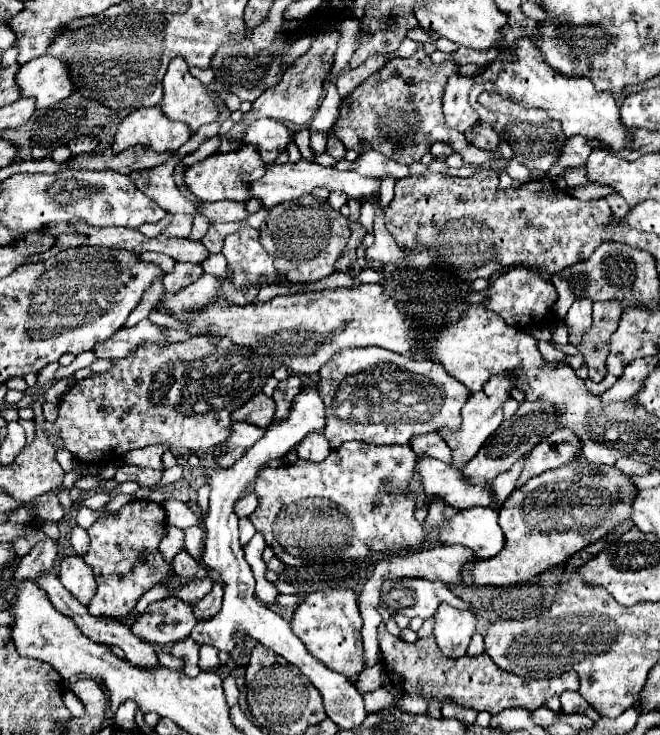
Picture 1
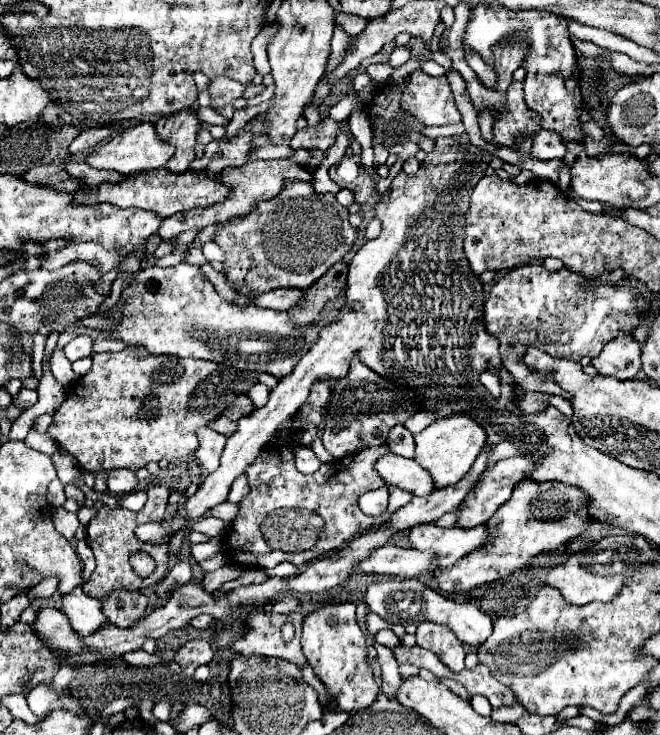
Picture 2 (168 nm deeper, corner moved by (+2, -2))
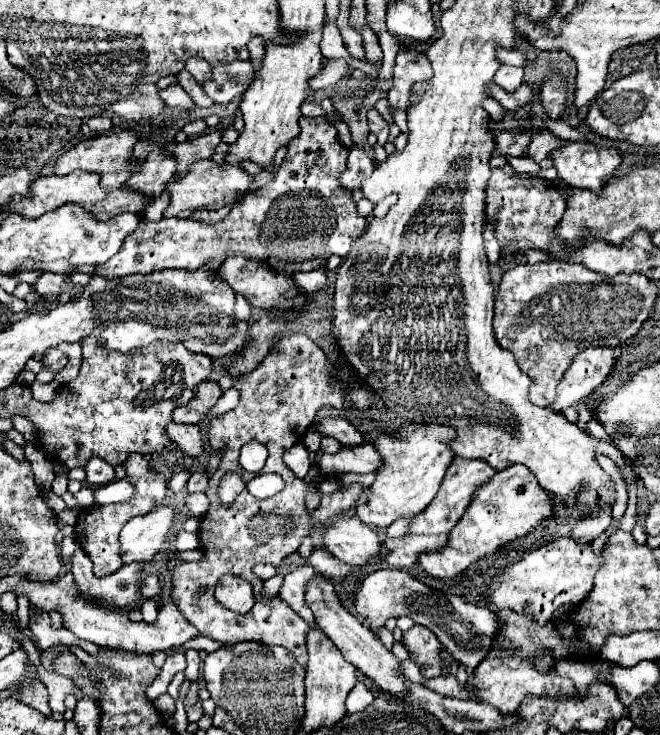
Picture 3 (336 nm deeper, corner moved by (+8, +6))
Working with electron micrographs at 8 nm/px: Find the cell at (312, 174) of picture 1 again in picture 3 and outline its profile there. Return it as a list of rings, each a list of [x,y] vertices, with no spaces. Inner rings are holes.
[[[198,160],[188,166],[186,176],[166,184],[166,192],[170,194],[170,204],[166,208],[166,216],[190,218],[196,210],[218,210],[222,206],[230,206],[236,202],[240,192],[244,192],[248,188],[250,182],[252,182],[252,178],[242,168],[236,168],[236,166],[222,168],[220,164],[214,164],[212,160]]]

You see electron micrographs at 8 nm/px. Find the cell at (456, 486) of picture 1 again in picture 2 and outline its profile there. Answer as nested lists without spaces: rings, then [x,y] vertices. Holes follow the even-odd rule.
[[[388,454],[382,456],[374,468],[386,480],[386,484],[410,490],[414,496],[430,496],[430,492],[436,490],[430,472],[426,472],[426,468],[422,468],[416,460]]]

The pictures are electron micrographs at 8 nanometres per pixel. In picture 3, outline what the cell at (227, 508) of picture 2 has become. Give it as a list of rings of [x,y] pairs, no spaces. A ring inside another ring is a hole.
[[[194,492],[194,494],[188,494],[186,496],[186,508],[188,512],[192,512],[192,516],[200,518],[204,516],[204,512],[208,510],[208,498],[204,492]]]

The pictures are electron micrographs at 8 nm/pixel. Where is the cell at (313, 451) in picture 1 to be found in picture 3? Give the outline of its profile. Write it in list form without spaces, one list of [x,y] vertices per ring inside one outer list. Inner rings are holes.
[[[296,442],[292,448],[288,448],[284,452],[284,464],[298,476],[298,478],[304,478],[310,470],[310,454],[308,450],[304,448],[302,442]]]

